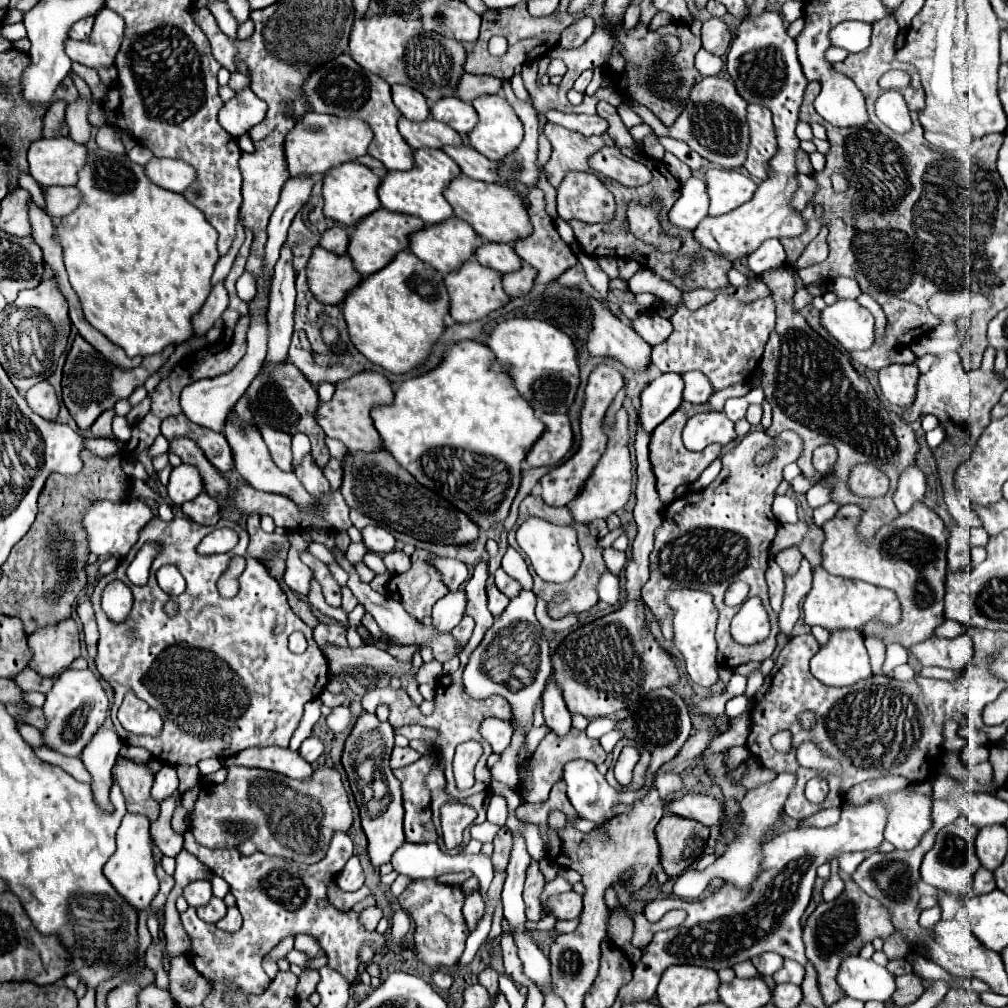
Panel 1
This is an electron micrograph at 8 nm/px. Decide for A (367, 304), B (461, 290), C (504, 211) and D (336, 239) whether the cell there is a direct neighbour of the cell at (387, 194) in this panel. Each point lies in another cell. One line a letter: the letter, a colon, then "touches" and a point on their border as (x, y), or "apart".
A: apart
B: apart
C: touches (445, 197)
D: apart

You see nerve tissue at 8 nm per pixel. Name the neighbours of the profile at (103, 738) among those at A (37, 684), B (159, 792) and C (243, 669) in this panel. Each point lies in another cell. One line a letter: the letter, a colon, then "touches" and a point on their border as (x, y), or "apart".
A: apart
B: apart
C: touches (118, 735)

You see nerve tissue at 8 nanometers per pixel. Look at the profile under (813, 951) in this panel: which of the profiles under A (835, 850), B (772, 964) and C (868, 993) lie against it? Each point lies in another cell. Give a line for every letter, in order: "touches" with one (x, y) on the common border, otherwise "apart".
A: touches (804, 945)
B: apart
C: touches (838, 970)

